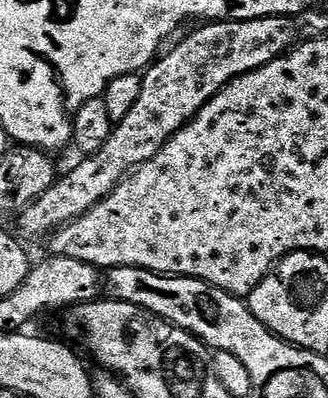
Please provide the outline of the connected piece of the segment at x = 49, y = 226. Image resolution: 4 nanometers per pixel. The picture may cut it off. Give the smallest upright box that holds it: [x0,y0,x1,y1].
[18,16,296,238]

